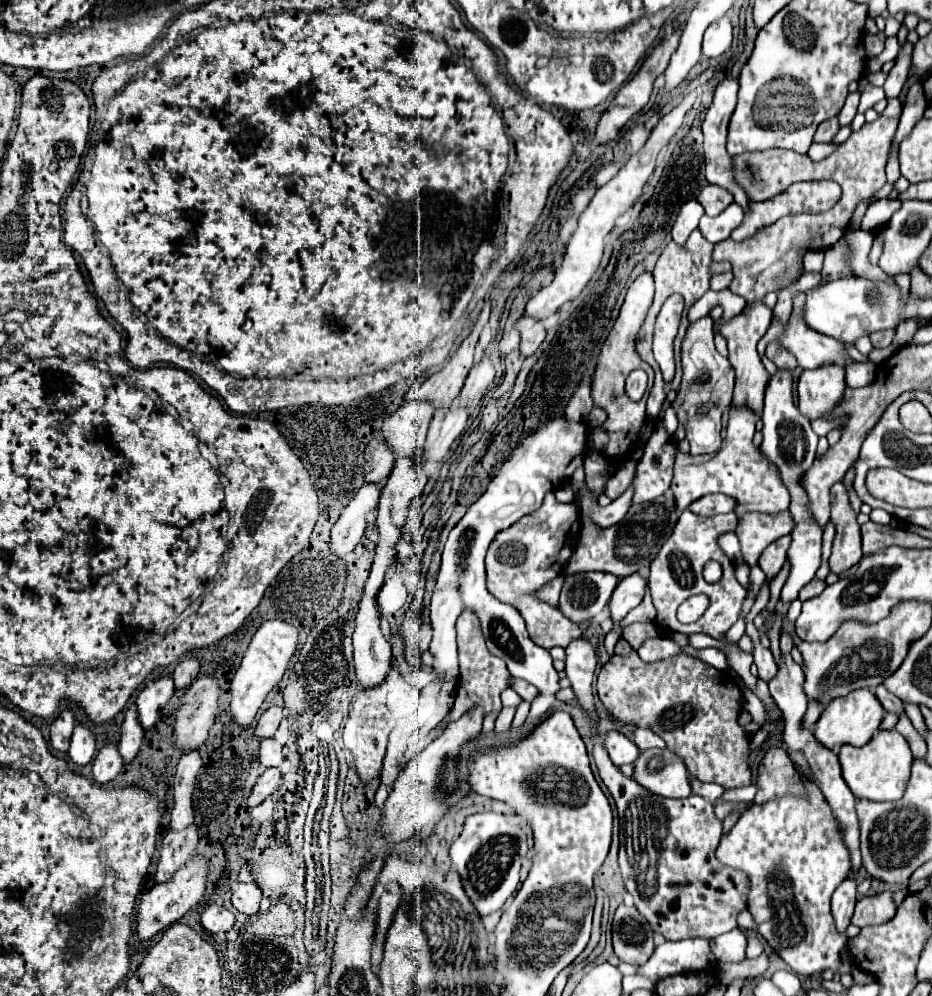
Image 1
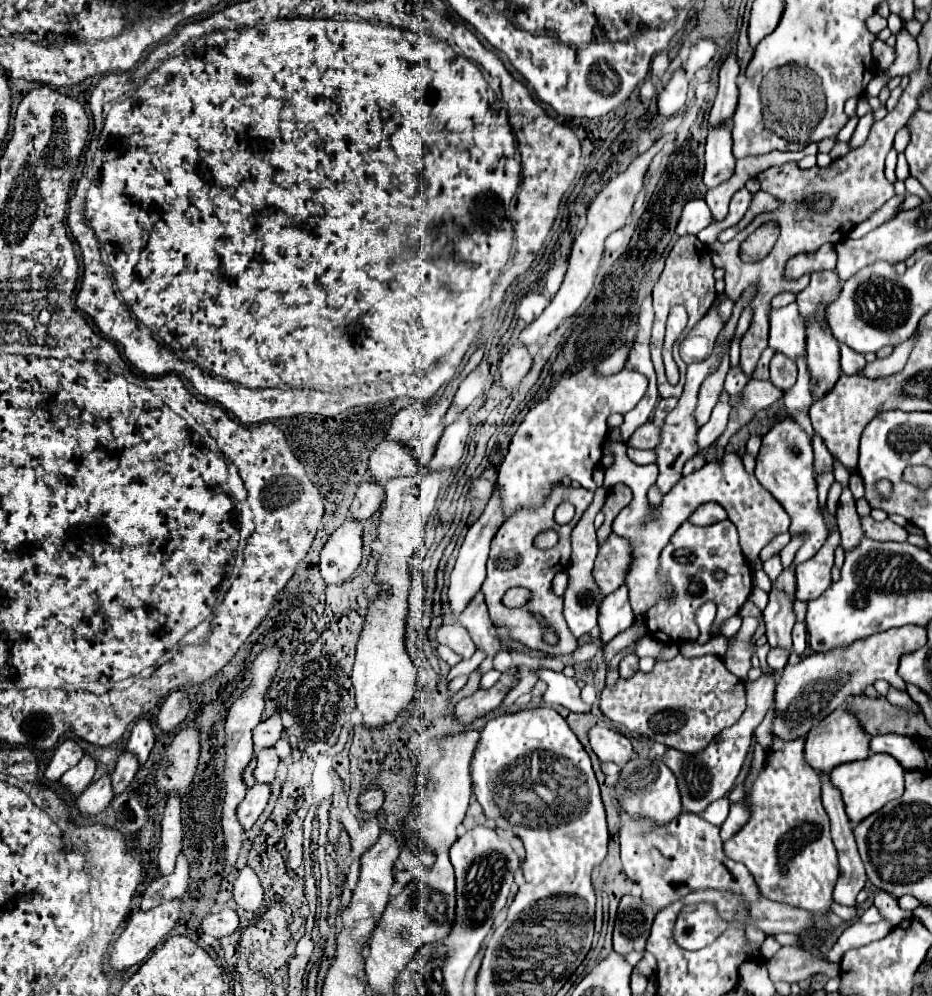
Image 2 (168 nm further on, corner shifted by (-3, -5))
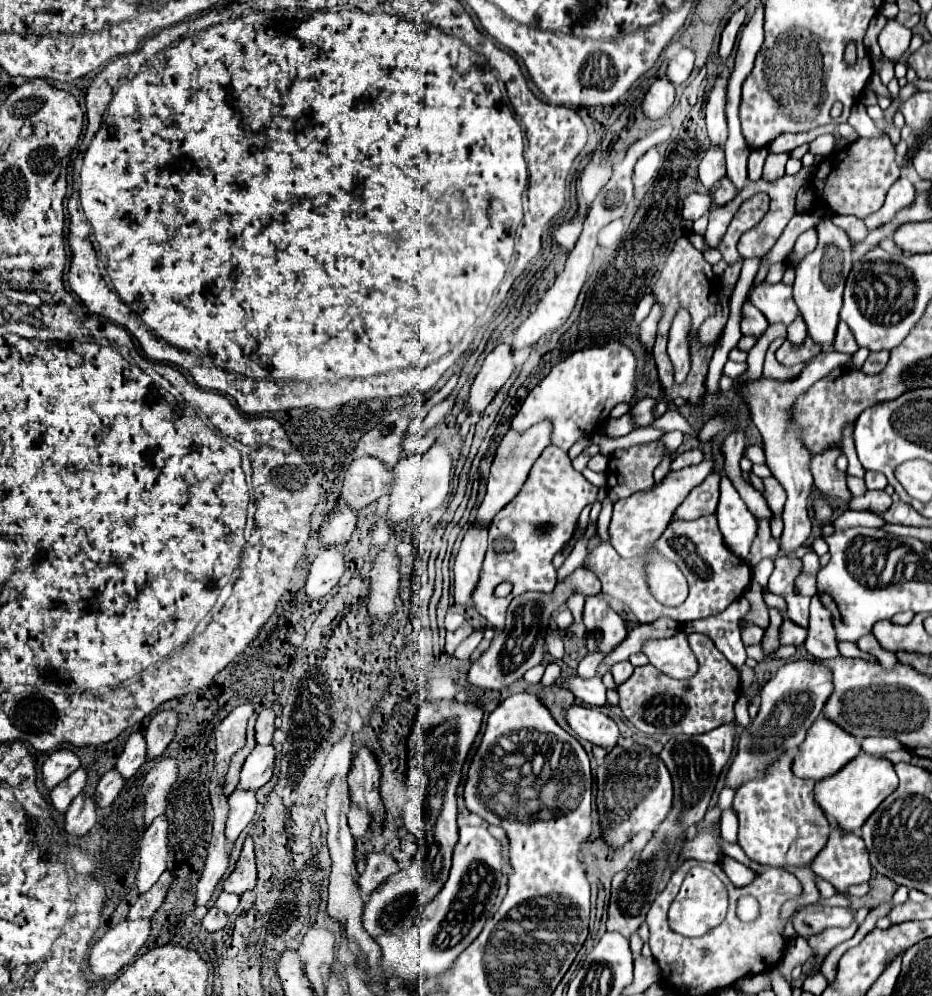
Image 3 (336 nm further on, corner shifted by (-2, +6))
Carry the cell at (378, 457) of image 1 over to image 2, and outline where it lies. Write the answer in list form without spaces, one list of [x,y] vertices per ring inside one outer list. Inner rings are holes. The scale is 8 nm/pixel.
[[[365,482],[353,498],[353,504],[349,508],[351,516],[355,520],[371,518],[381,506],[381,498],[383,498],[383,486],[377,486],[375,482]]]

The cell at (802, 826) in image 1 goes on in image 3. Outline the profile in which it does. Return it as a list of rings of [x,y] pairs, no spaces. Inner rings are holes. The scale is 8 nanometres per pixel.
[[[784,751],[774,763],[770,763],[764,771],[764,777],[744,781],[744,785],[736,791],[734,797],[734,811],[738,815],[738,845],[744,849],[744,853],[766,867],[810,867],[820,849],[826,847],[828,843],[828,833],[830,825],[820,809],[820,805],[814,799],[814,781],[810,779],[800,779],[792,773],[792,751]]]

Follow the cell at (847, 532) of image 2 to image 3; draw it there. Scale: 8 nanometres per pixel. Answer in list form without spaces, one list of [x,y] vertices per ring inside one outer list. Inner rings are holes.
[[[828,449],[822,455],[812,457],[812,475],[814,487],[818,489],[820,497],[832,503],[832,507],[846,507],[852,499],[852,493],[846,485],[846,475],[836,471],[834,461],[840,455],[840,449]]]

